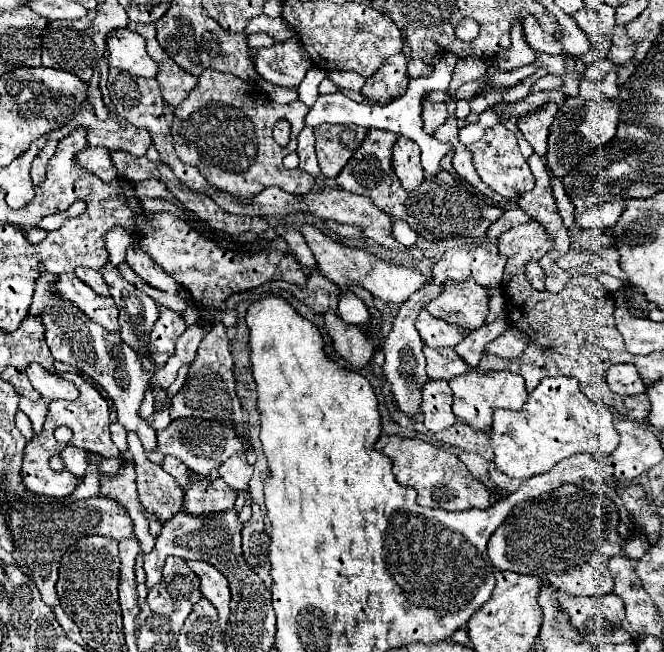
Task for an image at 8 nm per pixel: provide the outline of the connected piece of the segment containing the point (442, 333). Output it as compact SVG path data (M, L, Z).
M425 309L419 311L415 319L415 329L419 331L423 343L433 349L455 347L459 341L463 341L463 337L467 337L467 331L463 331L461 327L453 327L443 319L435 319Z

